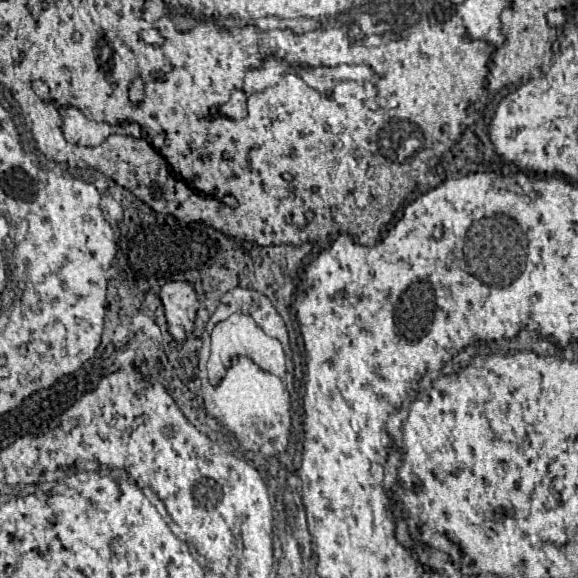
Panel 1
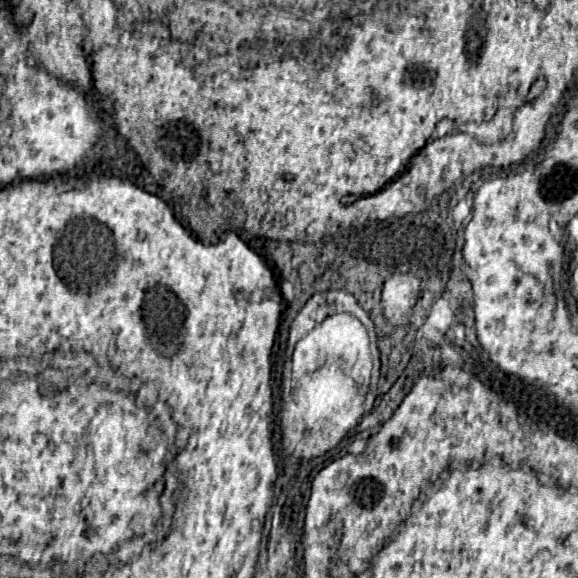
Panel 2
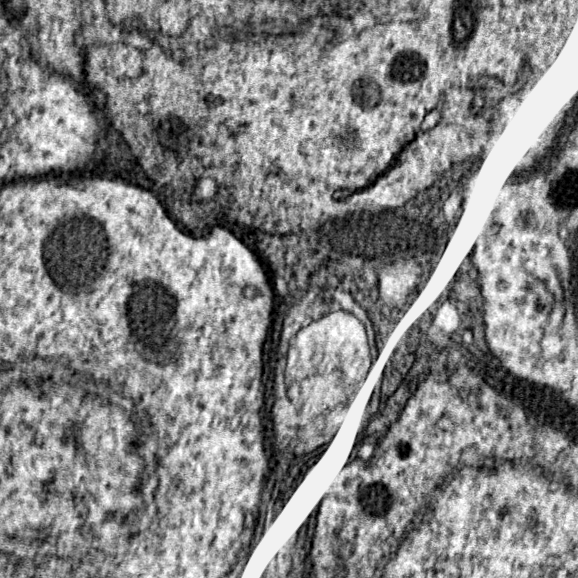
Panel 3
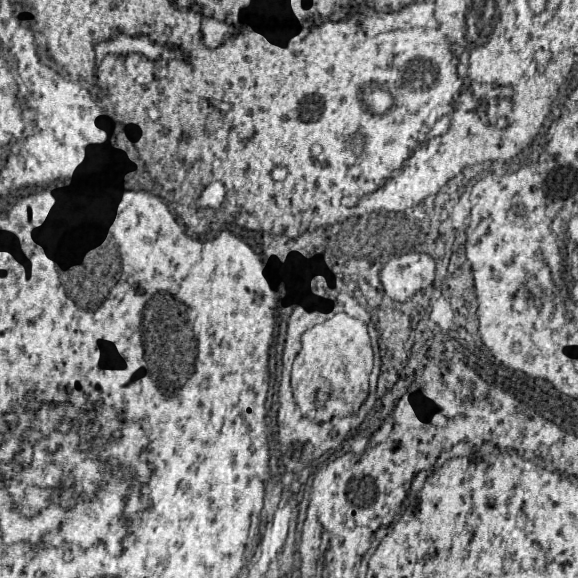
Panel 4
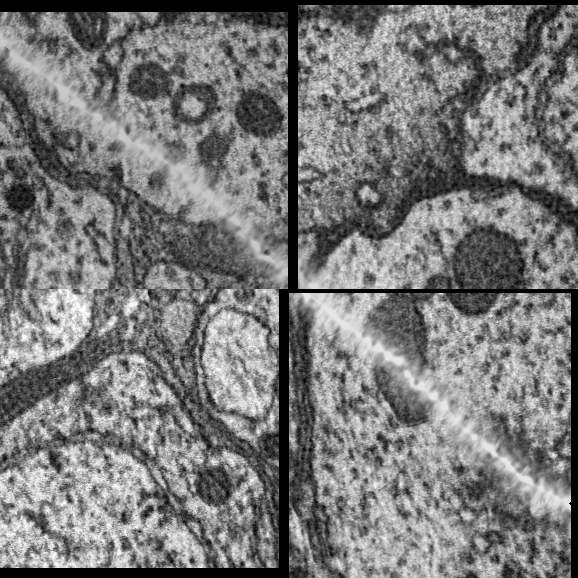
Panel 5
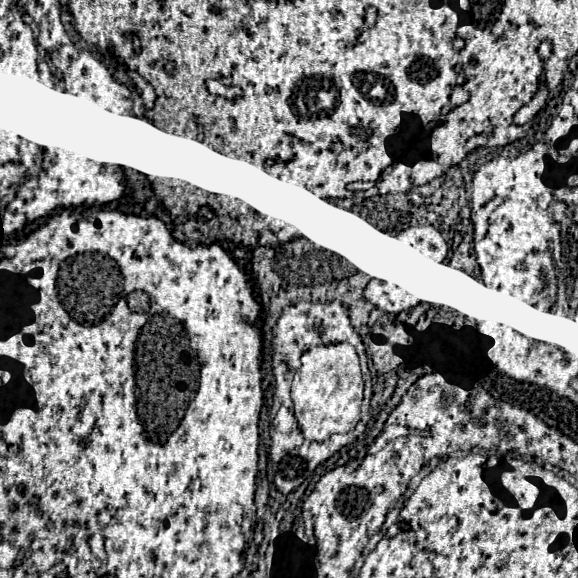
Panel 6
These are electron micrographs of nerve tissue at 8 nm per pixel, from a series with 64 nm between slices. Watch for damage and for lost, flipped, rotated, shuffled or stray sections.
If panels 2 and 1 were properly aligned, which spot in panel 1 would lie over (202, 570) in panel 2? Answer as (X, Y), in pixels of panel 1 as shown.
(375, 570)

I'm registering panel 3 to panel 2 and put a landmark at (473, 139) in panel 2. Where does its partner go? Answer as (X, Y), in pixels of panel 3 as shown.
(461, 132)

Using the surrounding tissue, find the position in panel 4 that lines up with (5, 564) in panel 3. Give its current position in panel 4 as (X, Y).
(11, 568)

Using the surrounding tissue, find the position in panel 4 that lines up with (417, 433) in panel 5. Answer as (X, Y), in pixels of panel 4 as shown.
(159, 425)

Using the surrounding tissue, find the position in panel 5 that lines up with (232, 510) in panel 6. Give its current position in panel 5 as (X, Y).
(339, 503)

